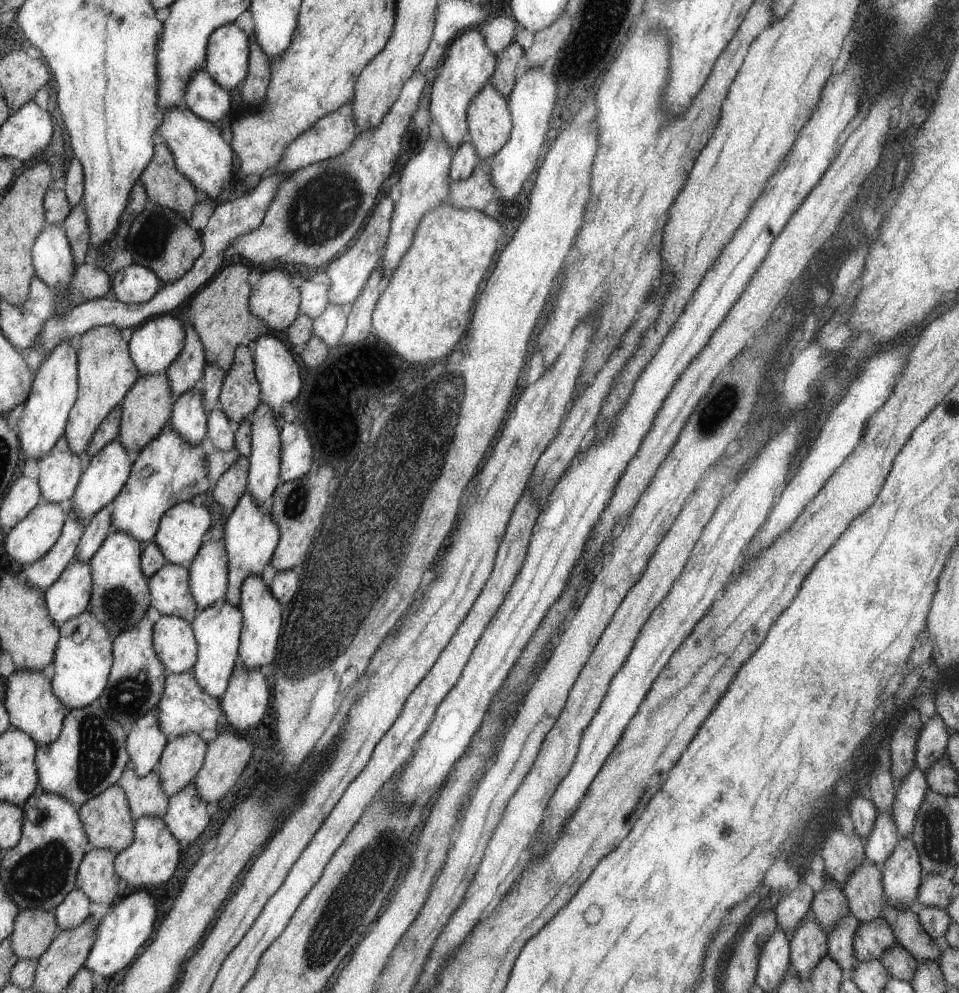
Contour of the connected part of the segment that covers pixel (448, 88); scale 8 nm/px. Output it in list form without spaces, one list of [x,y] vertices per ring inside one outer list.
[[[477,28],[465,30],[447,46],[443,61],[434,72],[429,110],[431,122],[440,128],[440,134],[452,150],[468,140],[470,129],[467,125],[467,108],[471,100],[490,82],[496,66],[497,58]]]

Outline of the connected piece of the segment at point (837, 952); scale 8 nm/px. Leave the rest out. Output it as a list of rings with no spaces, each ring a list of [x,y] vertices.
[[[850,913],[833,931],[828,931],[827,956],[837,962],[846,974],[852,973],[857,967],[858,958],[853,943],[856,940],[856,932],[859,930],[860,923]]]

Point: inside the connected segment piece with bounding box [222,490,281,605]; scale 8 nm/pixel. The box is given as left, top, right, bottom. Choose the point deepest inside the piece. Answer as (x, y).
(252, 535)

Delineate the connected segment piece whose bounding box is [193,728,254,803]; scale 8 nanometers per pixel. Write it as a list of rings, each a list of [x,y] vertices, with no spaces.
[[[226,728],[220,732],[218,738],[209,744],[209,751],[205,757],[203,768],[193,782],[199,790],[198,794],[207,803],[217,802],[220,801],[220,798],[224,798],[224,794],[228,794],[228,790],[236,784],[242,770],[250,762],[252,752],[254,752],[254,744],[248,742],[244,737],[244,734]]]

